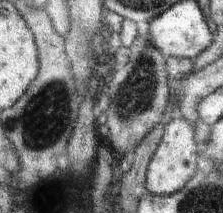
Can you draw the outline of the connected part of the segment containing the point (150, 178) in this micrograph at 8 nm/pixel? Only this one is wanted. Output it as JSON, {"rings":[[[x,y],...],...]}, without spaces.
{"rings":[[[177,118],[165,124],[159,145],[154,151],[146,173],[146,189],[151,194],[169,195],[179,192],[197,169],[197,146],[193,139],[193,127],[185,118]]]}

